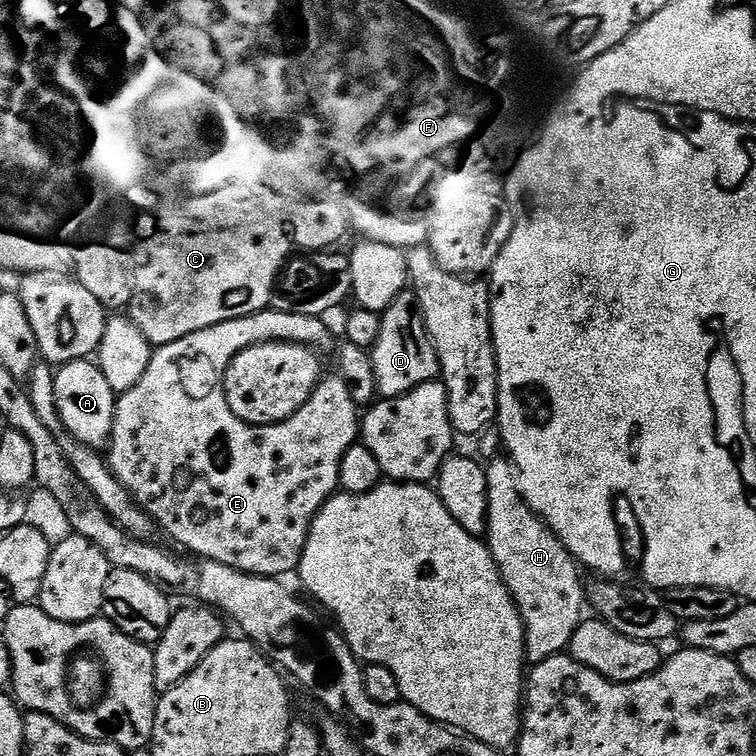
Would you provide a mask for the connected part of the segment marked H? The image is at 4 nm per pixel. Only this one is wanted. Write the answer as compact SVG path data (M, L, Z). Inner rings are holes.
M496 459L487 461L486 471L488 473L488 531L486 533L486 543L490 550L490 554L494 558L494 562L498 566L502 582L508 587L508 593L512 595L512 600L516 604L516 608L519 610L520 617L524 623L524 654L527 663L535 666L541 664L546 658L561 655L561 653L567 649L569 642L572 641L574 630L580 623L582 623L582 615L580 616L580 611L583 610L584 604L586 608L586 588L584 592L583 586L580 585L581 569L578 567L576 561L573 560L572 555L562 546L562 542L559 538L548 529L548 525L528 507L528 501L524 499L519 483L514 486L506 486L506 480L504 480L502 488L496 490Z

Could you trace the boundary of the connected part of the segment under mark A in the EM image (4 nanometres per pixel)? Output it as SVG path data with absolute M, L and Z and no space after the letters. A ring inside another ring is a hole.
M91 359L65 364L55 373L57 414L63 431L68 431L73 441L83 445L100 444L112 435L112 423L116 413L117 393Z

